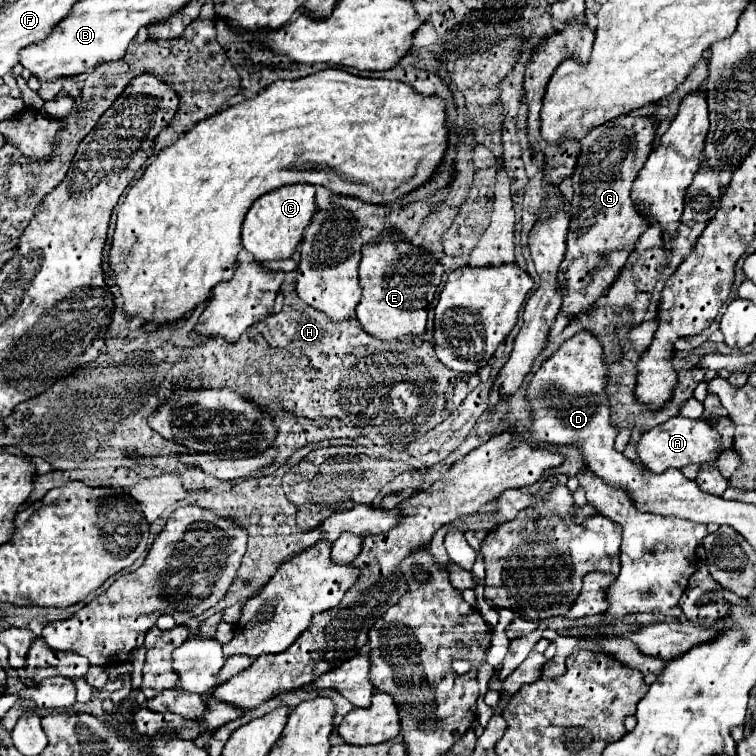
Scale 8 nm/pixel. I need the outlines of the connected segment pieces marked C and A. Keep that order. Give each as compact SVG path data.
M312 184L282 186L274 192L260 196L260 200L256 200L252 204L252 208L248 210L244 224L242 224L244 250L248 250L254 256L254 260L258 260L258 262L292 258L314 212L316 212L316 208L314 208L314 186Z
M674 416L664 424L644 432L636 442L636 452L652 472L664 472L666 468L684 468L688 464L702 464L706 460L716 460L720 454L720 434L706 420L690 420L684 416Z

